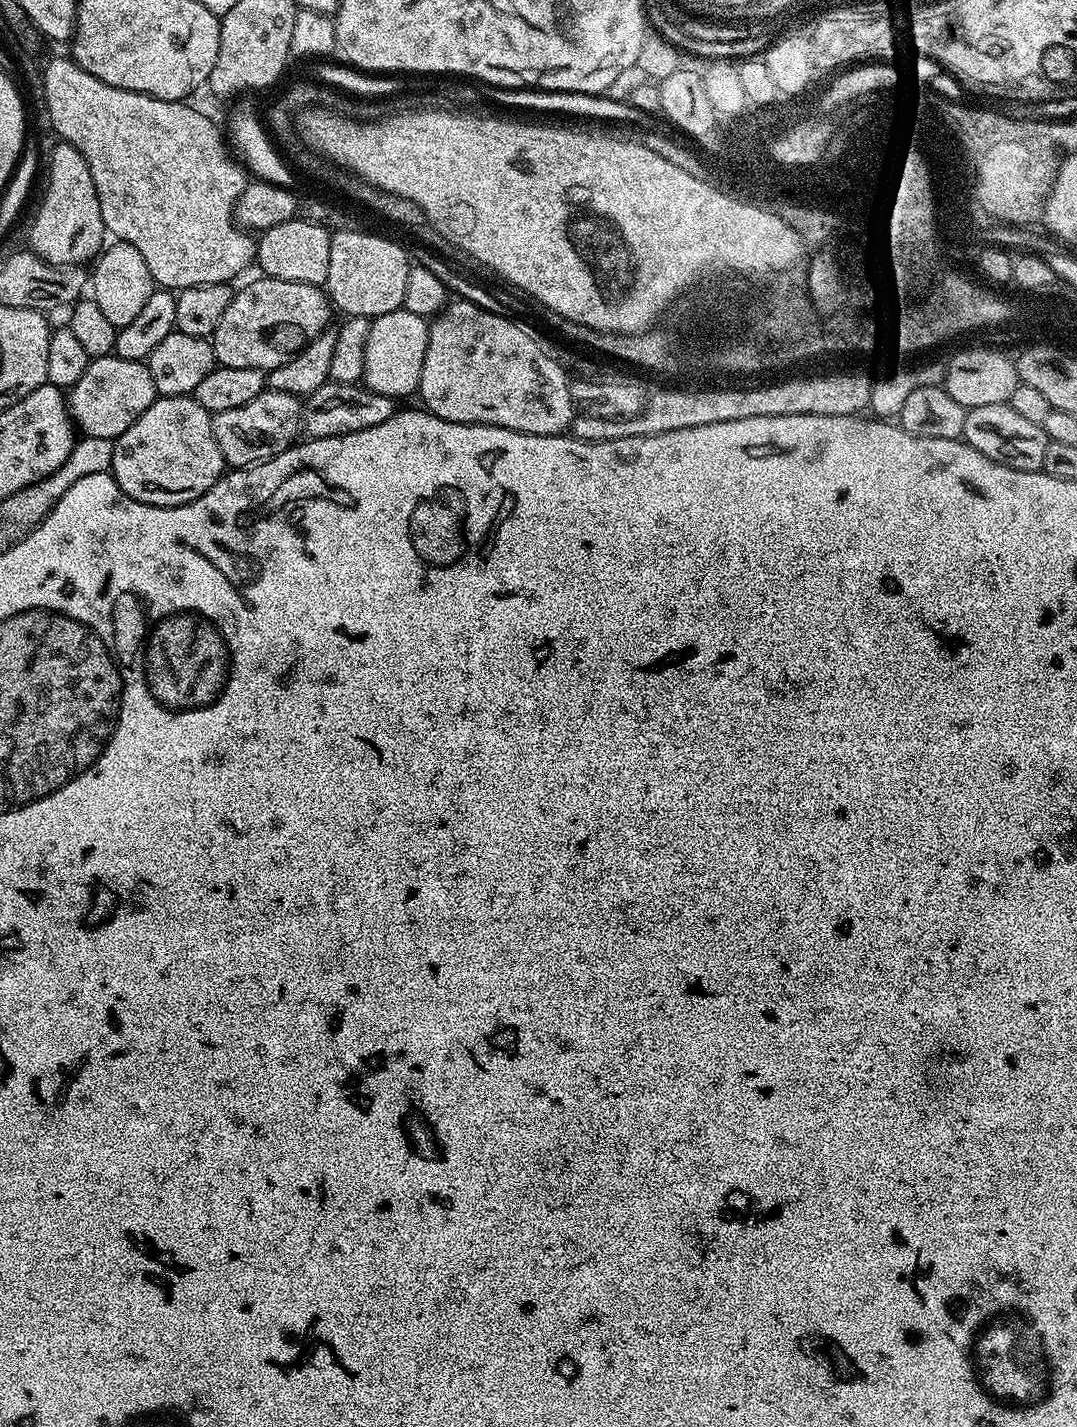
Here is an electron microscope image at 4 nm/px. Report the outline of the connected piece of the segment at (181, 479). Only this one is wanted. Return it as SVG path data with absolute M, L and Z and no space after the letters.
M194 396L157 397L141 418L115 440L110 472L119 488L135 501L163 508L190 504L201 497L217 483L226 470L222 450L213 436L212 417Z

